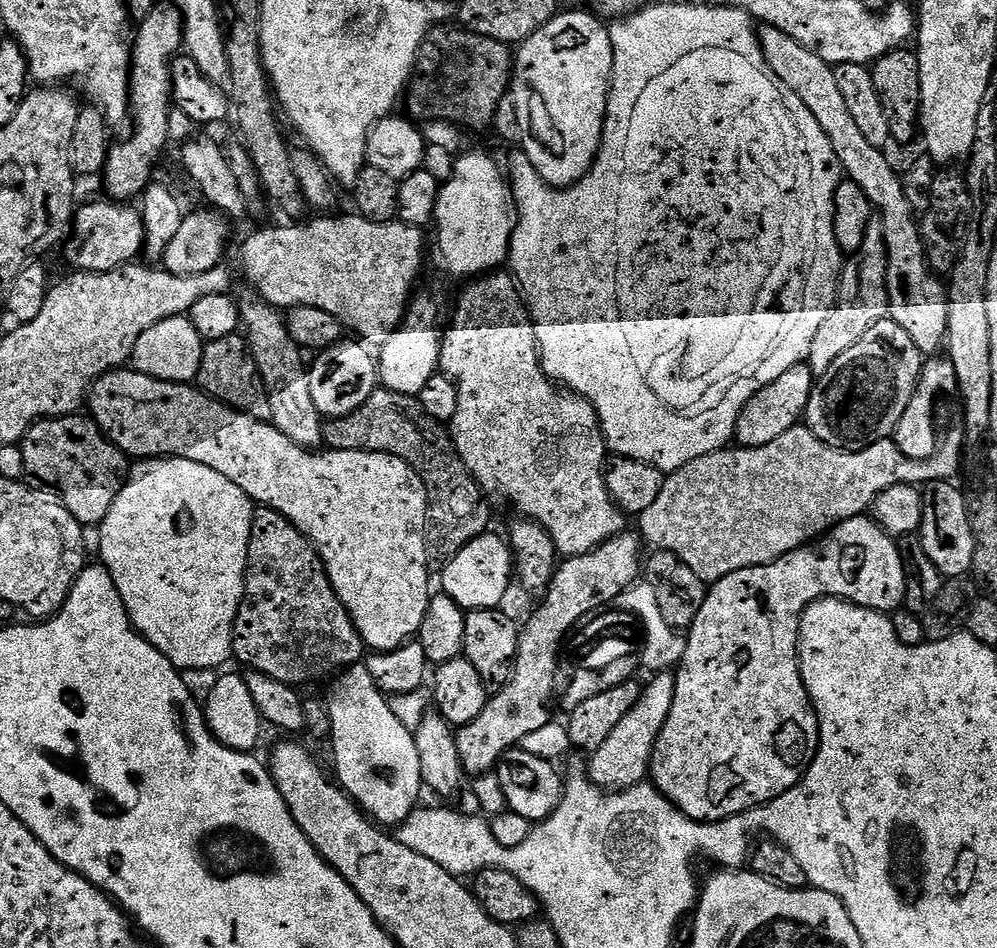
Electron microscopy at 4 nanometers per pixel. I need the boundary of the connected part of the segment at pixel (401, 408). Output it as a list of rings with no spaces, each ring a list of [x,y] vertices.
[[[377,386],[349,416],[333,419],[325,427],[324,438],[332,450],[358,450],[359,452],[389,452],[408,461],[430,489],[430,552],[433,557],[451,558],[474,538],[485,535],[488,528],[488,504],[485,493],[467,468],[460,463],[451,447],[440,449],[444,440],[436,436],[432,444],[416,429],[408,416],[420,416],[422,409],[417,397],[403,396],[390,389]]]

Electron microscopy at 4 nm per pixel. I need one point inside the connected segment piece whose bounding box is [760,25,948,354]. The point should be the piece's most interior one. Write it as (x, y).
(917, 297)

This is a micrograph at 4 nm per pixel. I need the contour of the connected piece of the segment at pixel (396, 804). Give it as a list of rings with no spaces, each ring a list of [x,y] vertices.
[[[353,666],[341,671],[335,677],[336,685],[332,693],[326,697],[326,707],[332,719],[332,734],[330,745],[336,759],[344,760],[352,764],[352,788],[353,793],[360,792],[359,799],[365,813],[377,825],[399,826],[410,813],[416,811],[420,792],[422,793],[422,781],[420,779],[420,763],[418,762],[418,746],[413,729],[407,728],[394,716],[388,705],[389,697],[380,691],[376,681],[371,676],[367,666]]]

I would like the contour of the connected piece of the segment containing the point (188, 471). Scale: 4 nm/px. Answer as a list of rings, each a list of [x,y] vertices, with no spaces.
[[[177,456],[144,458],[129,471],[110,514],[99,525],[100,560],[126,606],[132,626],[178,670],[220,668],[233,659],[232,627],[244,601],[254,505],[226,474]]]

